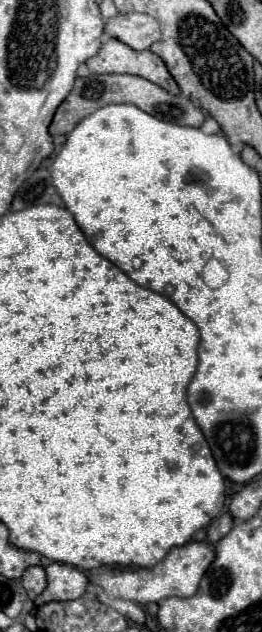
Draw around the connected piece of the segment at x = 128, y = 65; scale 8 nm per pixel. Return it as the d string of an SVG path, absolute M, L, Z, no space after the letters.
M109 37L99 53L87 61L87 67L101 75L101 73L129 73L151 83L163 87L165 91L179 95L179 87L171 73L167 71L165 63L153 51L133 51L119 39Z

